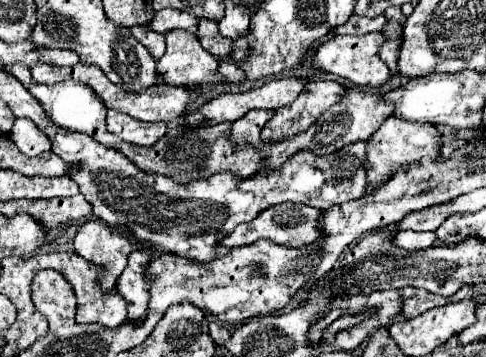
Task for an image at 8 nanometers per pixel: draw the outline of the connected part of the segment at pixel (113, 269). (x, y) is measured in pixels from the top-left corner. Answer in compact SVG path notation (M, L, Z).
M86 221L74 235L74 253L106 269L106 277L100 279L104 289L112 289L116 285L116 279L128 263L130 251L130 237L102 221Z

